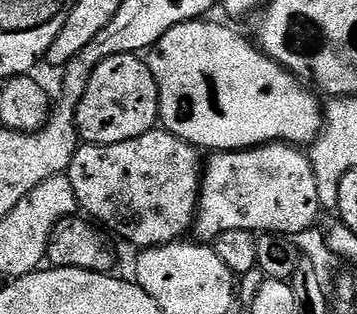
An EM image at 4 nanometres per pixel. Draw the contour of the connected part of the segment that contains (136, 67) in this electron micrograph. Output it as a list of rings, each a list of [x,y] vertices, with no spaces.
[[[138,53],[109,56],[97,64],[91,74],[89,84],[83,93],[81,104],[75,110],[75,123],[79,129],[80,139],[84,143],[113,145],[121,141],[133,140],[143,133],[156,129],[159,122],[159,93],[157,80],[153,80],[153,72],[147,67],[146,61]]]

